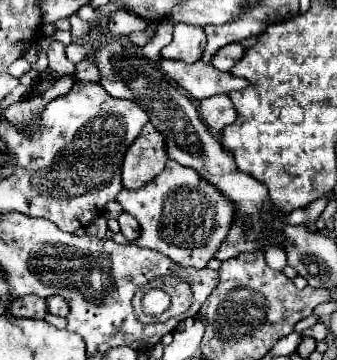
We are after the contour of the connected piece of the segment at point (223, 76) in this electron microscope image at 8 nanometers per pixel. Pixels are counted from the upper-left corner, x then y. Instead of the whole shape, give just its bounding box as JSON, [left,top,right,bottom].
[160,60,250,100]

